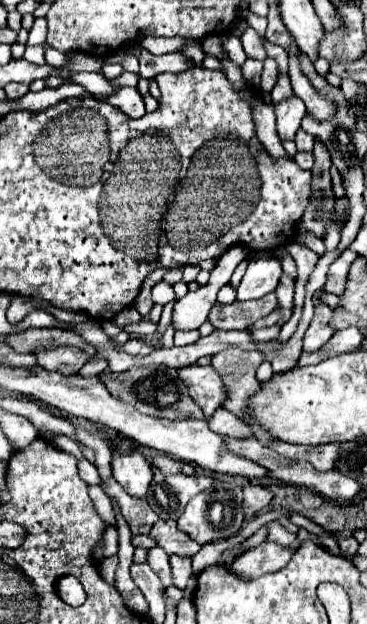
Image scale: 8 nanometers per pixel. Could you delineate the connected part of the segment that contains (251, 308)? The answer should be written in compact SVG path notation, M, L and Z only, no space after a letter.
M267 294L263 300L253 302L233 302L229 306L215 304L211 308L209 320L215 328L221 330L245 330L249 324L253 324L259 318L265 318L277 308L277 296Z

